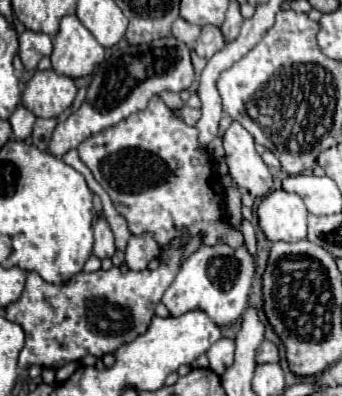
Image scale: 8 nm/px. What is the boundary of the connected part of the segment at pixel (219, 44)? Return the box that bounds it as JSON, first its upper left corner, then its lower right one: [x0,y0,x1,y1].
[195,26,225,58]

